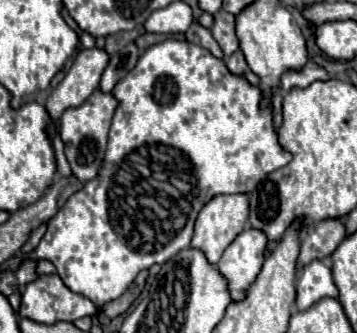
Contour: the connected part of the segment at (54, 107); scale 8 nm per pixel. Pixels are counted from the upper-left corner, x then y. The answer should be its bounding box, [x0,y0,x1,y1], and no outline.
[46,48,108,134]

